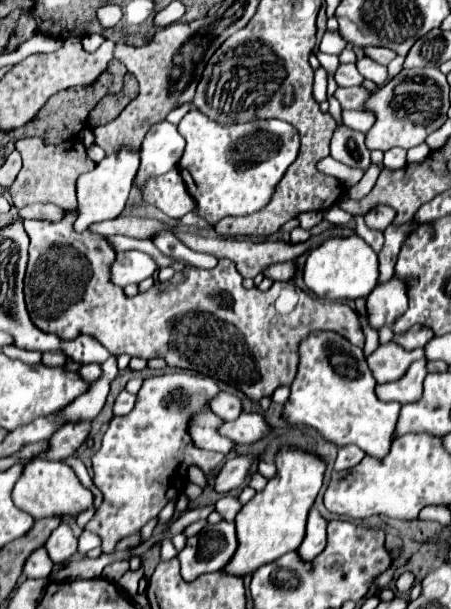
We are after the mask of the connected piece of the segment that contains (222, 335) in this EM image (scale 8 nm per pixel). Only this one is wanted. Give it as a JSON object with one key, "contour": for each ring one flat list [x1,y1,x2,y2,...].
{"contour":[[73,216,61,222,39,222,25,220,25,232,31,238,29,246,29,266,25,276,25,302,31,320,45,332,59,334,69,340,79,334,91,334,99,340,113,356,129,354,139,358,163,358,171,368,187,368,215,380,223,380,243,390,255,402,263,396,271,396,277,386,289,386,297,372,297,346,313,330,333,330,349,338,355,346,363,348,365,334,361,328,361,316,347,304,323,302,305,294,301,288,291,286,297,292,299,302,289,314,279,314,275,310,275,300,287,282,273,282,269,292,245,290,241,284,241,274,235,270,233,262,219,260,215,268,195,268,185,266,175,272,169,282,157,282,151,290,137,296,127,296,121,286,111,282,109,270,115,258,115,250,105,242,103,236,91,234,89,230,77,234,73,230]]}

